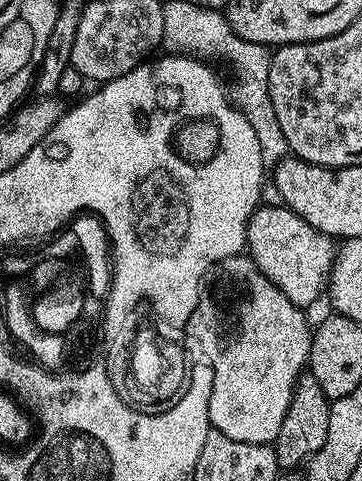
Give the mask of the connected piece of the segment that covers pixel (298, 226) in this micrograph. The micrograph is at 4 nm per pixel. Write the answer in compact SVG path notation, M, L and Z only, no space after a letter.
M263 205L255 210L247 225L249 256L282 293L289 303L306 310L319 296L324 296L331 279L331 268L335 262L336 242L319 233L301 215L283 205Z

